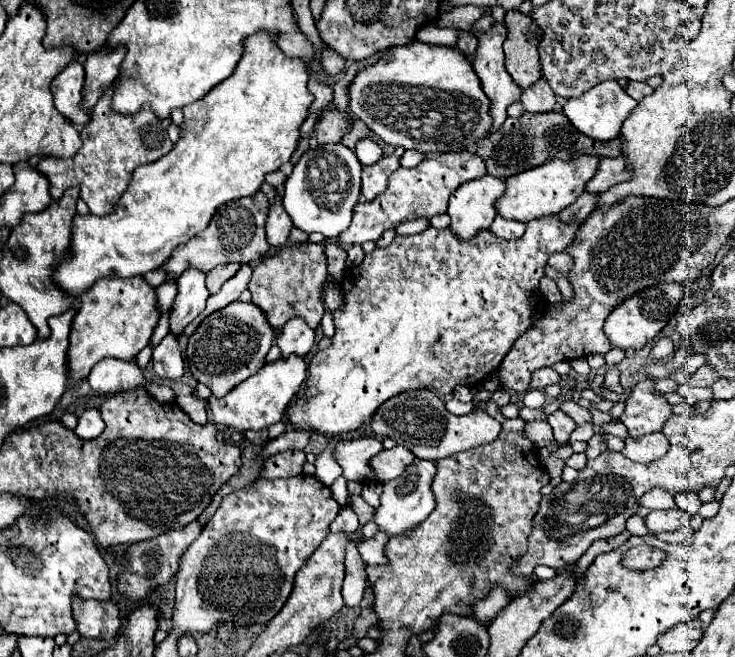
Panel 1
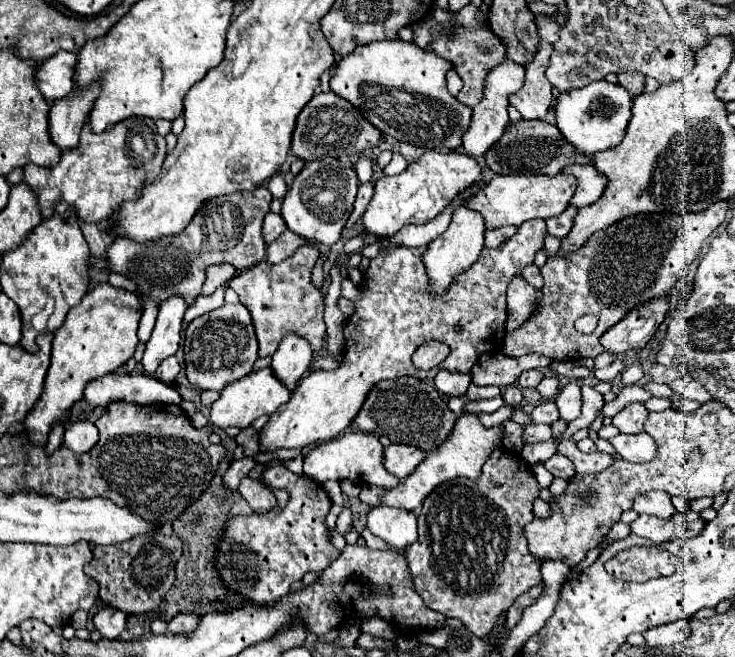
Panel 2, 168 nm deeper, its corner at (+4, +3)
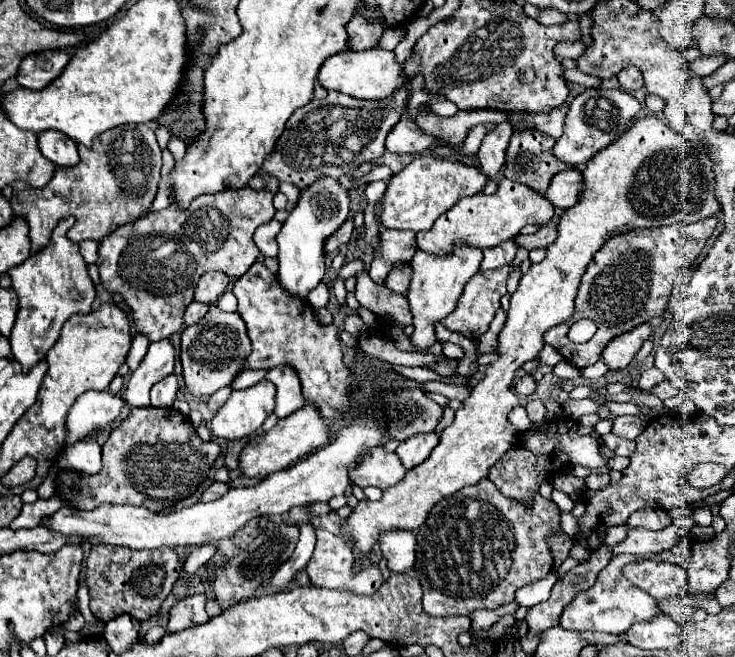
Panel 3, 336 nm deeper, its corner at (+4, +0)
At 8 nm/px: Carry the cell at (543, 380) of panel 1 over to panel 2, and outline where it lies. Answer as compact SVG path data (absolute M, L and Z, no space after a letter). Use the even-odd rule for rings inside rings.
M525 370L525 372L521 372L517 382L519 382L521 388L535 388L541 380L543 380L543 372L541 370Z

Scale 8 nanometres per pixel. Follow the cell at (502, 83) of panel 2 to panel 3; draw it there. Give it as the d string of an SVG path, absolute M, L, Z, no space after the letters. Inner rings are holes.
M497 123L497 127L485 135L485 139L477 151L481 171L489 179L493 179L505 163L505 149L509 145L511 133L513 133L511 123Z

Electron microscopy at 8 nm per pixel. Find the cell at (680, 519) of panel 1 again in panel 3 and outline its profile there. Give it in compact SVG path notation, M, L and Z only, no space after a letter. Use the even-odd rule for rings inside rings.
M669 525L659 531L651 529L629 529L627 537L613 547L613 555L619 553L633 553L633 555L645 555L645 553L659 553L665 549L671 549L681 535L681 529L675 525Z

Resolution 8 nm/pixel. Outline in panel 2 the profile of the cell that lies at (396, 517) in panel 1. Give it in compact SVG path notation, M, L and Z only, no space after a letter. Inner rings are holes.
M373 508L367 514L367 528L389 546L403 552L417 540L417 518L397 508Z

